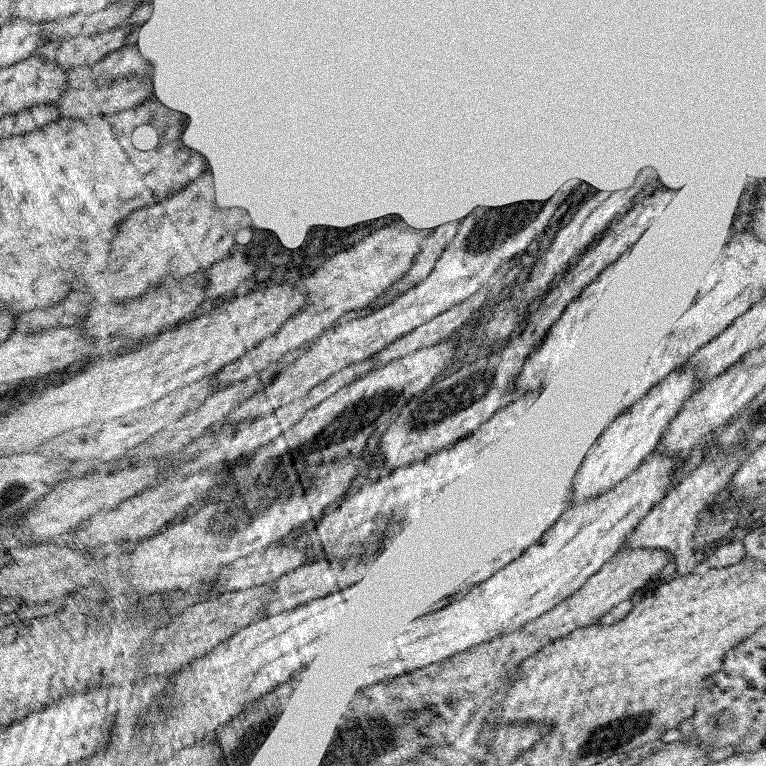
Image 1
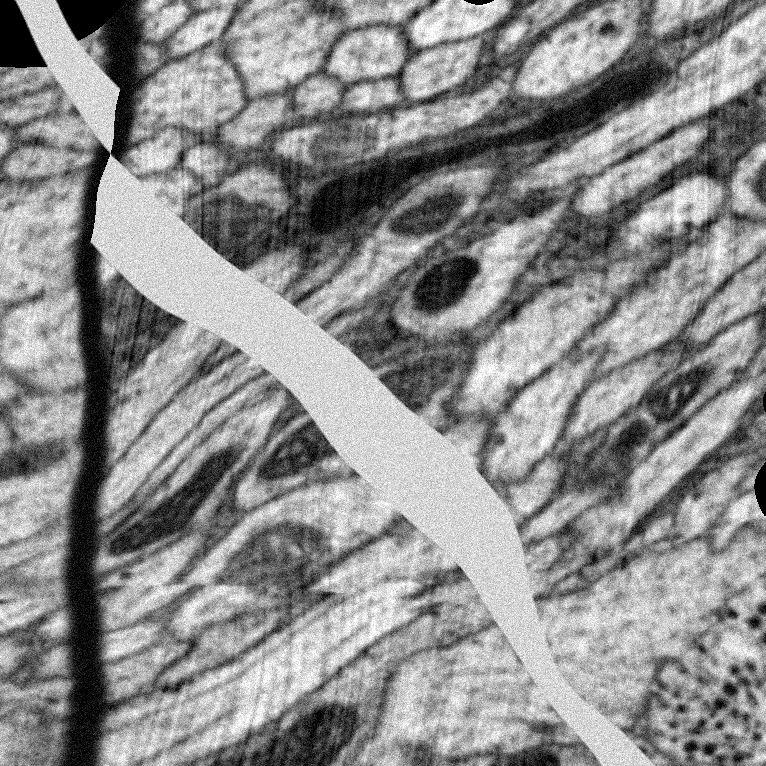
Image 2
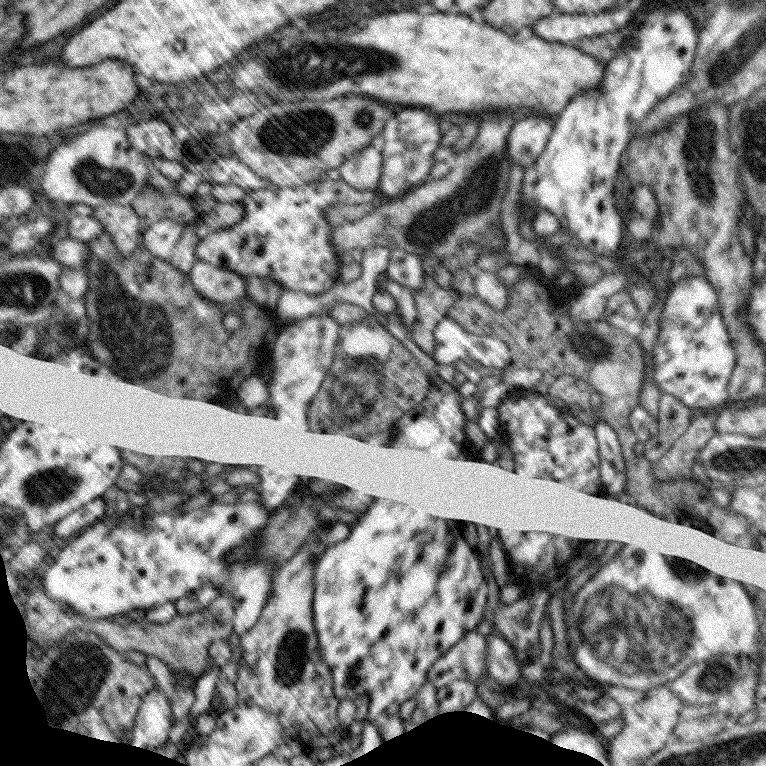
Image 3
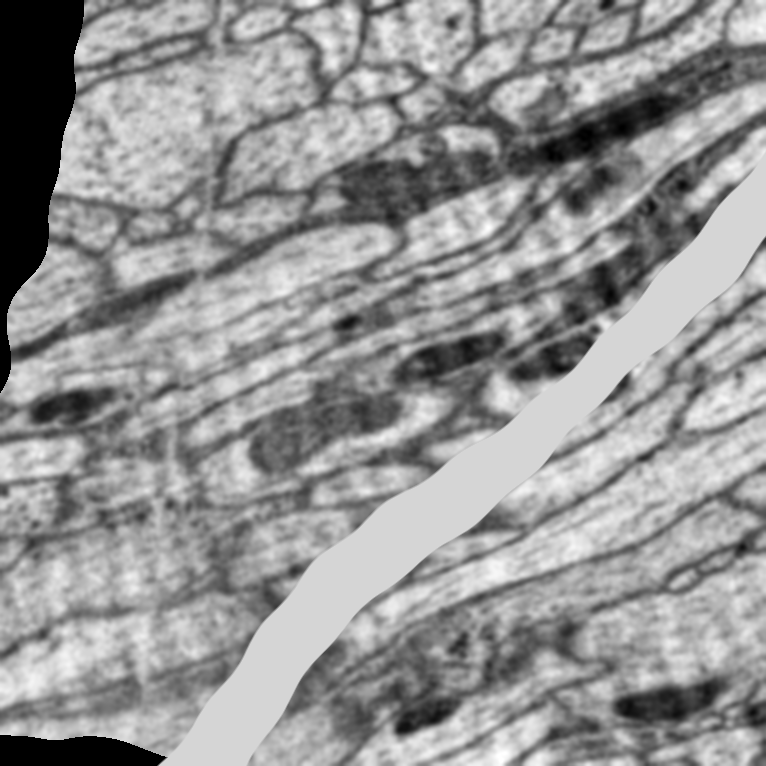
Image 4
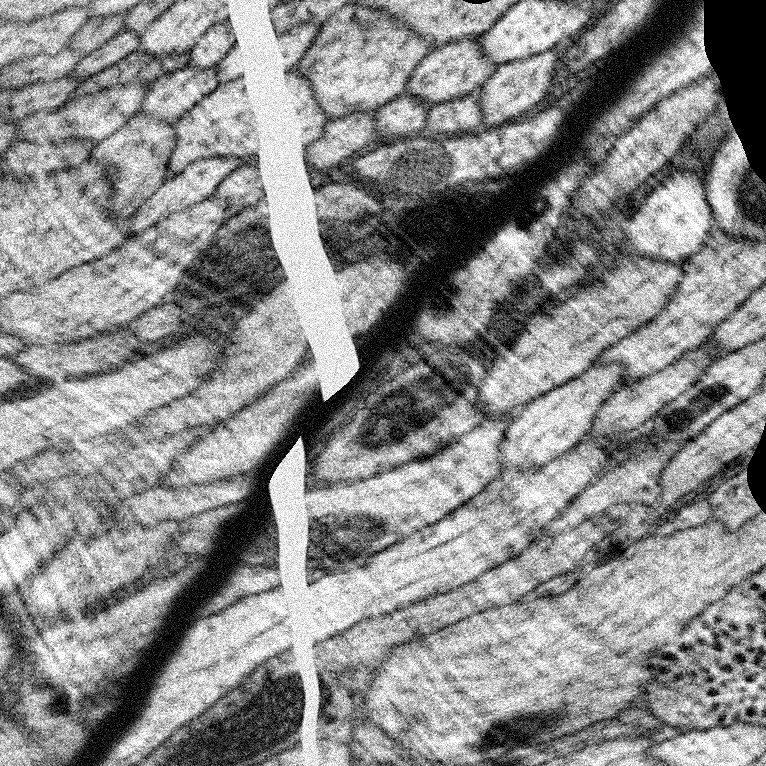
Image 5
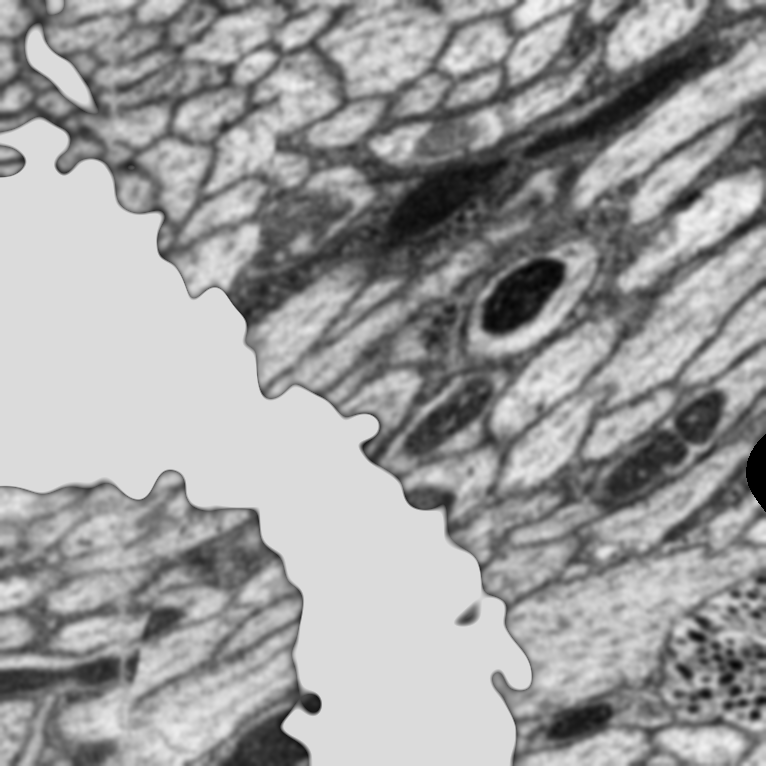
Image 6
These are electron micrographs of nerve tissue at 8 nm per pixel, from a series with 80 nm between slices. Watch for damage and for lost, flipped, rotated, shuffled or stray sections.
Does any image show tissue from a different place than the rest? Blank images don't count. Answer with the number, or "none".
3

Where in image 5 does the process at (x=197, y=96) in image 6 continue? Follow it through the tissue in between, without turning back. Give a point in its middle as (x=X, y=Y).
(x=173, y=95)

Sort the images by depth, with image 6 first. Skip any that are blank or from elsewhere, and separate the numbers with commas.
6, 2, 5, 1, 4

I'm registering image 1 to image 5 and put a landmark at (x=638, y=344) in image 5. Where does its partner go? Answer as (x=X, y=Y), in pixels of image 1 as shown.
(x=702, y=357)

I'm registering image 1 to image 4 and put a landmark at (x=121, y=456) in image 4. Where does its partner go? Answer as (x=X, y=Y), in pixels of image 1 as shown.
(x=55, y=541)

